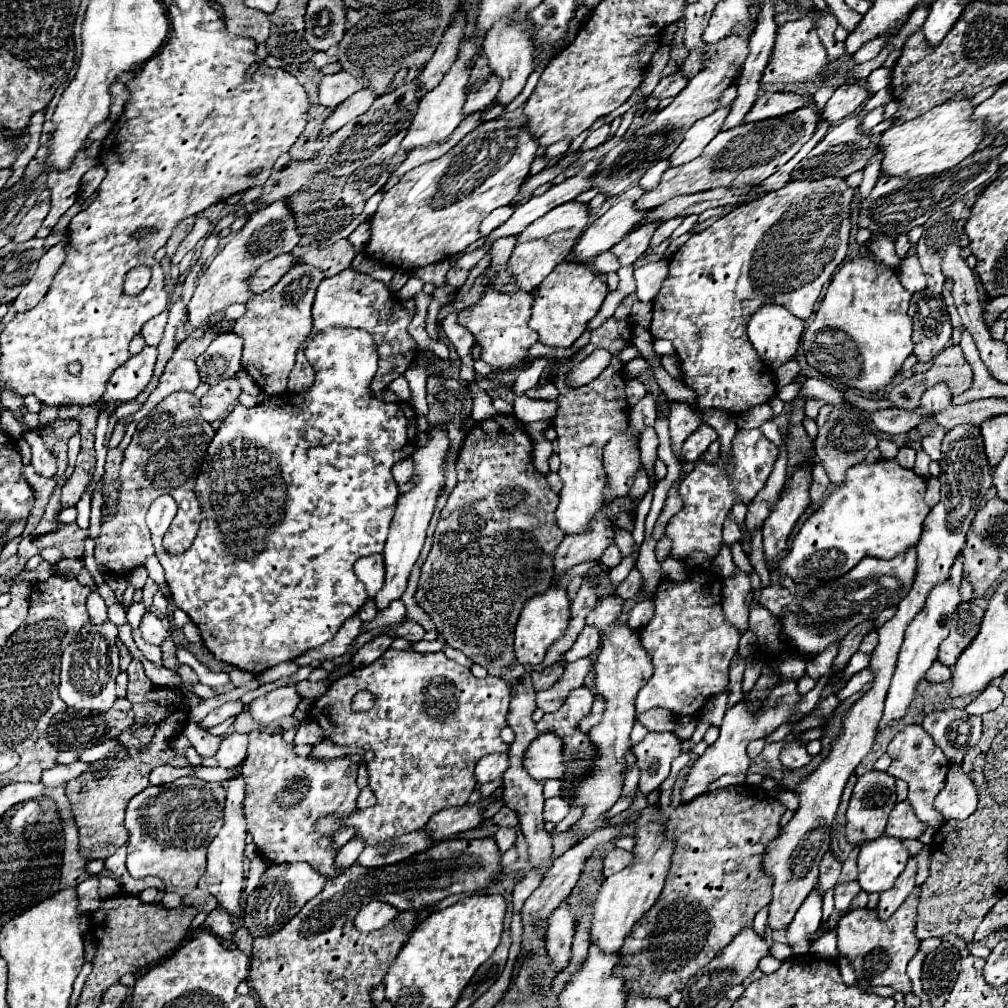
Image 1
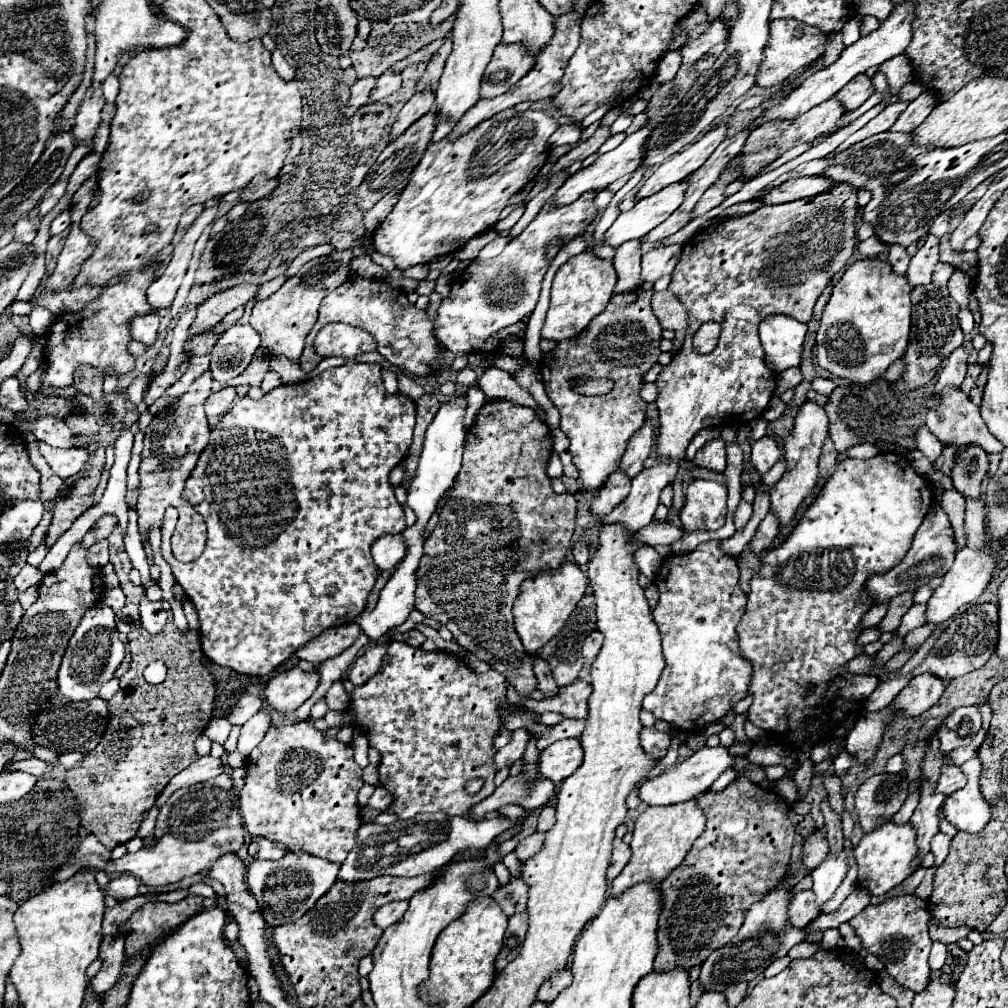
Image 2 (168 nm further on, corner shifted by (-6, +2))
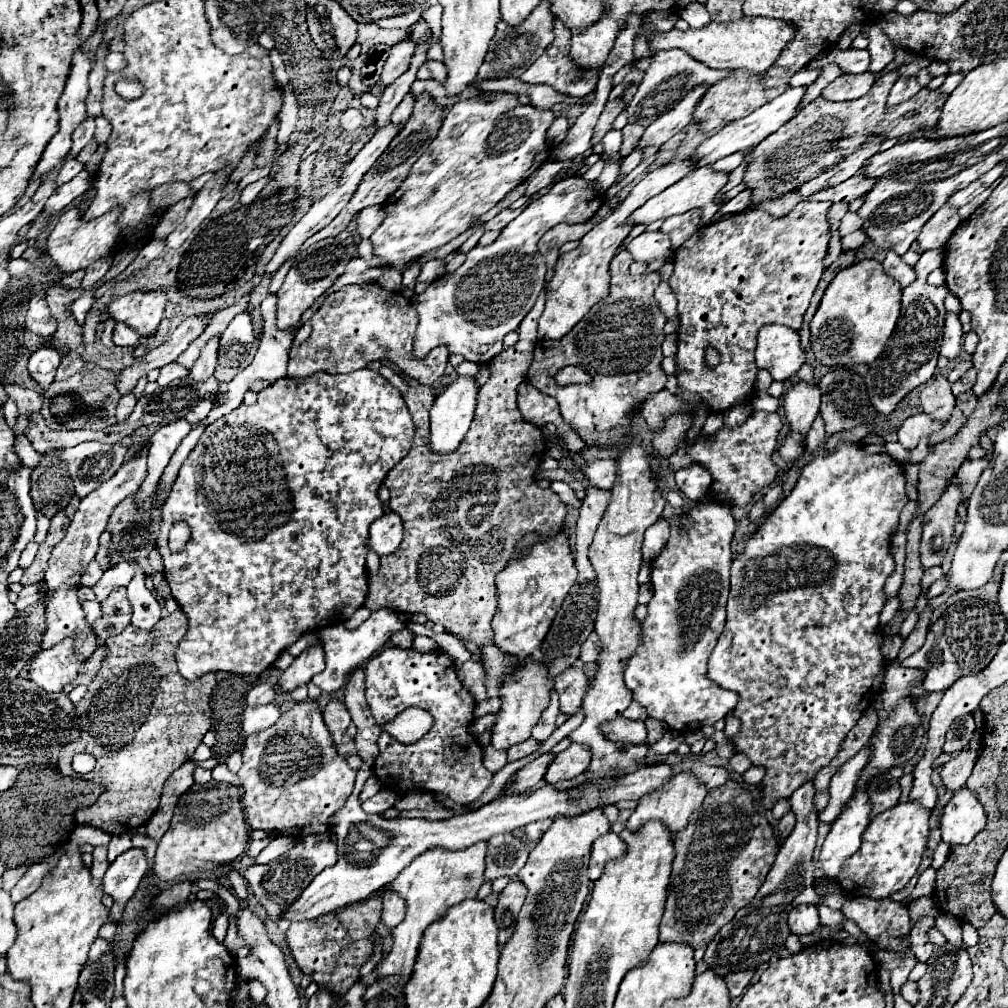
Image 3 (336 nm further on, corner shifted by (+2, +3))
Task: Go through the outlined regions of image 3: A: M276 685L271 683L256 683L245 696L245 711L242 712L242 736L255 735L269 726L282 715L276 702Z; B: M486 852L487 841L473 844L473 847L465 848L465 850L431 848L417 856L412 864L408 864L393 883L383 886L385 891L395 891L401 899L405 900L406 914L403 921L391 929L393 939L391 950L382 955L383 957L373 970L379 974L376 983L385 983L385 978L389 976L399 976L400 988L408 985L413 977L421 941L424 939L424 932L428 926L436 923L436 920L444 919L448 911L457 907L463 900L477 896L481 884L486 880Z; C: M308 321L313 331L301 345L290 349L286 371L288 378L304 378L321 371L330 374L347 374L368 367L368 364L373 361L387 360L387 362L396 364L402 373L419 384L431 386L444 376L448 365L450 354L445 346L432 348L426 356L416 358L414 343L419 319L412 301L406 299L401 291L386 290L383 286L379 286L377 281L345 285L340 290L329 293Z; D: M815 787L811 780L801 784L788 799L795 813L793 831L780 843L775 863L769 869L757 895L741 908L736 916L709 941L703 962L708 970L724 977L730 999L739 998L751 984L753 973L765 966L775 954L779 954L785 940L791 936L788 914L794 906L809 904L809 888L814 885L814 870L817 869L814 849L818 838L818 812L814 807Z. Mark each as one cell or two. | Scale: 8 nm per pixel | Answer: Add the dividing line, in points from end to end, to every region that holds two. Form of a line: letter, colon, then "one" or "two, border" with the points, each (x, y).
A: two, border (275, 701), (260, 705), (246, 707)
B: one
C: one
D: two, border (753, 971), (751, 969), (731, 971), (723, 976)

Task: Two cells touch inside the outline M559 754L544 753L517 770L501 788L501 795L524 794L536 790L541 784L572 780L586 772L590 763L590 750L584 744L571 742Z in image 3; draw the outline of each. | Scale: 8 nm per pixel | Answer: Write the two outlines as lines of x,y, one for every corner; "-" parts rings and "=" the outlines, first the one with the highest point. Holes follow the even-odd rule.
571,742
568,747
553,757
544,774
543,784
554,785
560,780
572,780
586,772
590,763
590,750
584,744
575,742
=
544,753
517,770
512,778
501,788
501,795
524,794
536,790
544,781
547,767
556,754

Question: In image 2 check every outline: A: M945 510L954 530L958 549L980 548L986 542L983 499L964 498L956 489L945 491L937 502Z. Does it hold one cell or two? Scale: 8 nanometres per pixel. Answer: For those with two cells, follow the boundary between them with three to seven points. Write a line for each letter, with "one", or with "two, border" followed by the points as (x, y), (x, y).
A: two, border (965, 498), (963, 529), (966, 532), (966, 546)

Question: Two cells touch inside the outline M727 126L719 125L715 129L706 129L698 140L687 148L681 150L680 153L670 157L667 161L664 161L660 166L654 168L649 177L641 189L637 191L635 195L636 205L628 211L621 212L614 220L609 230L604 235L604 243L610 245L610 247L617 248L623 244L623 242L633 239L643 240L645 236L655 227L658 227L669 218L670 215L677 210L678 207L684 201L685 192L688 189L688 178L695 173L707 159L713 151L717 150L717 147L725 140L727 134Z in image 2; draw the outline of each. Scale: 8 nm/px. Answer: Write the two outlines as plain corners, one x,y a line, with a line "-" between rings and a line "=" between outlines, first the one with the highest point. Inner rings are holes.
724,124
717,126
715,129
706,129
696,142
688,145
680,153
675,154
674,157
670,157
660,166
654,168
651,177
637,191
635,202
659,193
668,185
673,185
673,183
679,183
689,178
725,140
727,129
=
688,178
668,185
659,193
638,201
632,209
621,212
604,235
604,243
617,248
623,242
643,240
677,210
684,201

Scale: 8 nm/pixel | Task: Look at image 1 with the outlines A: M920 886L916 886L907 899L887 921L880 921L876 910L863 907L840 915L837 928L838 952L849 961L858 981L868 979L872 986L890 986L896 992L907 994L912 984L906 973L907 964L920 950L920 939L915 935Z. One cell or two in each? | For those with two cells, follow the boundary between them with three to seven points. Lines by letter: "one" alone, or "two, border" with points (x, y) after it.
A: one

